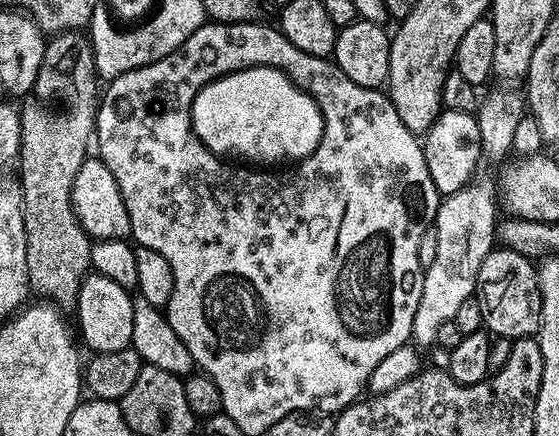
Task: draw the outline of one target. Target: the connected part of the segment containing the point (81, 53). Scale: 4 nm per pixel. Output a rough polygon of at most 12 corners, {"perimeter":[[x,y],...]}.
{"perimeter":[[82,30],[48,42],[21,153],[27,278],[74,300],[92,270],[73,183],[101,83]]}

